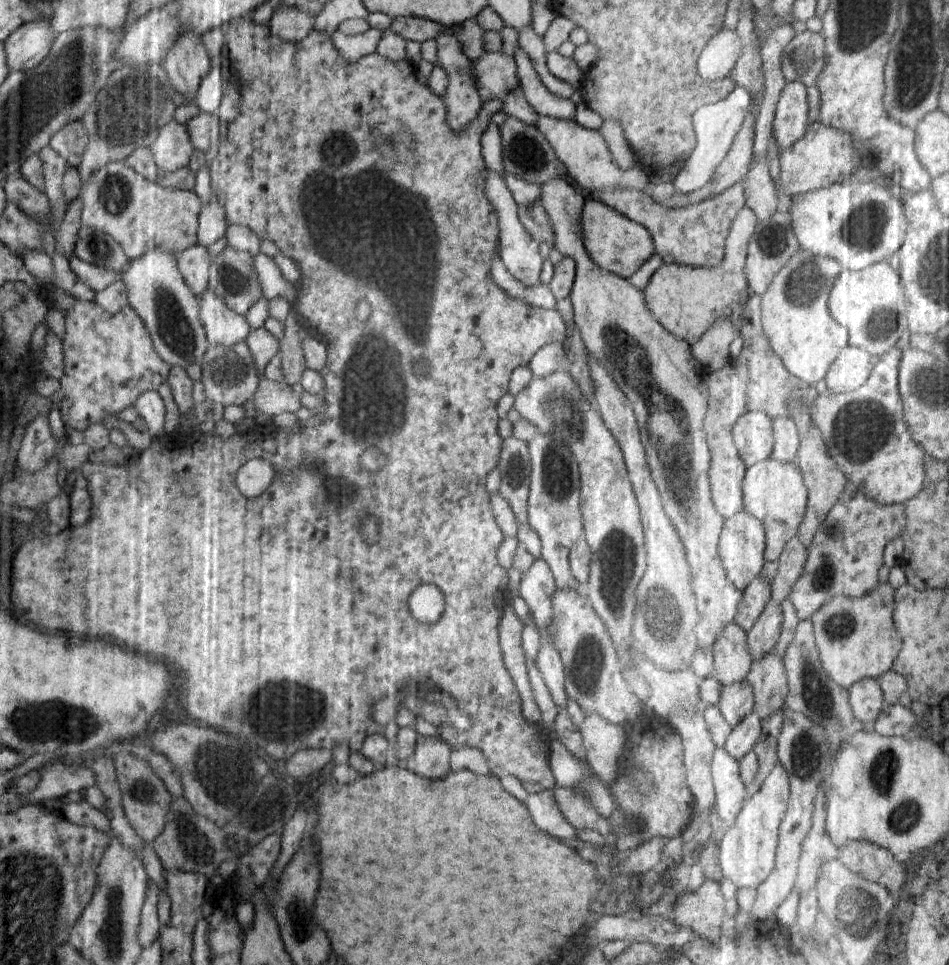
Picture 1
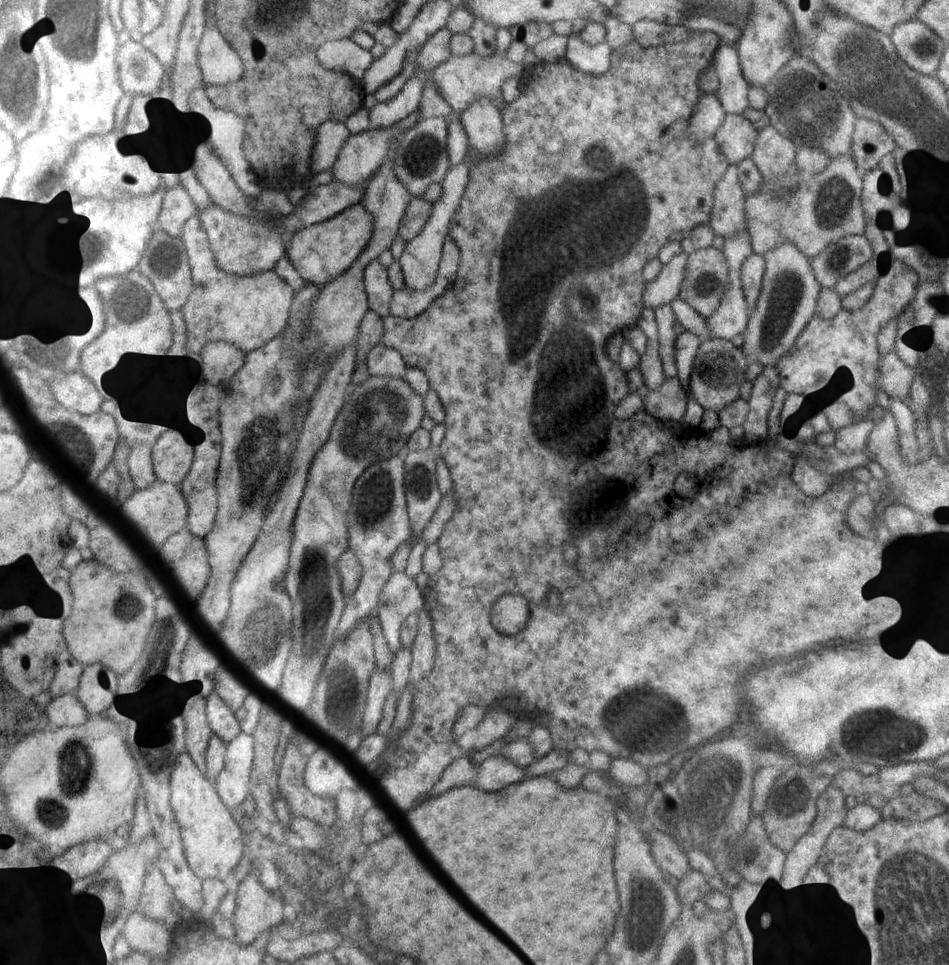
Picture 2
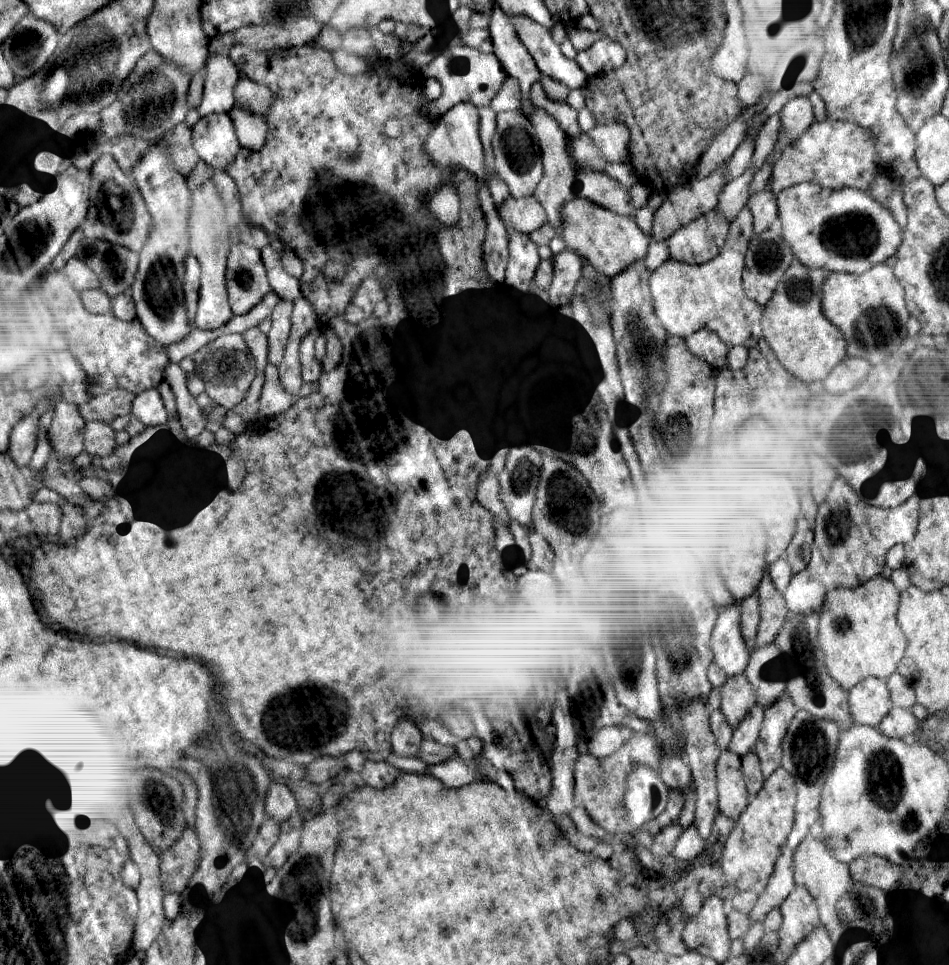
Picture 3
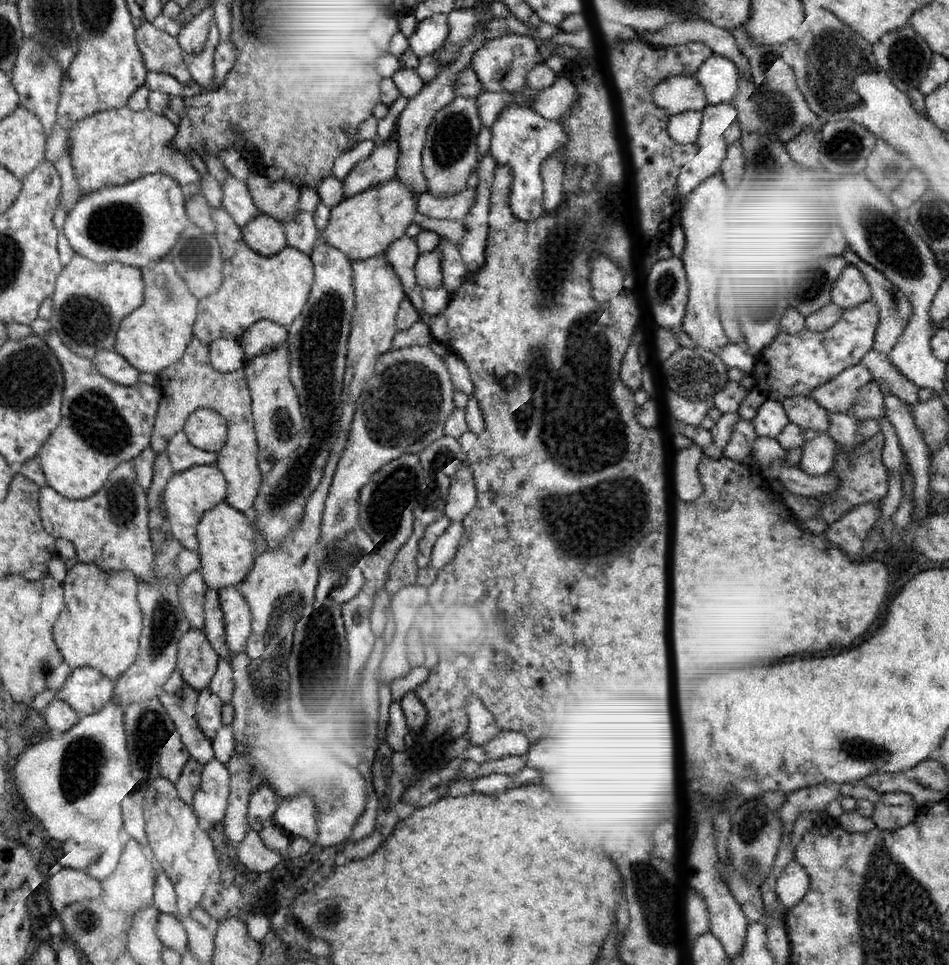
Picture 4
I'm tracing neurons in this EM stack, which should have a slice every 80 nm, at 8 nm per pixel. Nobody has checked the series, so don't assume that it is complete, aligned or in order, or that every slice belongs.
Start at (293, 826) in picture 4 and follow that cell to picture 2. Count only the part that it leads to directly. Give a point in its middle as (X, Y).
(325, 774)

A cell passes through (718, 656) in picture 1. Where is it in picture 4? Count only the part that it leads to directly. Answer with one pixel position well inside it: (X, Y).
(235, 614)

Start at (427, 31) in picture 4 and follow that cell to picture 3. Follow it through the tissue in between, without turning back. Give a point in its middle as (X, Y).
(548, 56)

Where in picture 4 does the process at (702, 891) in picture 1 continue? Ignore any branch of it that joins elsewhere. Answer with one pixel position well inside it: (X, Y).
(235, 954)

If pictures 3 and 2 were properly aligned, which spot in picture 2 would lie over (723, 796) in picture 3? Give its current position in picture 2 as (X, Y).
(241, 782)

